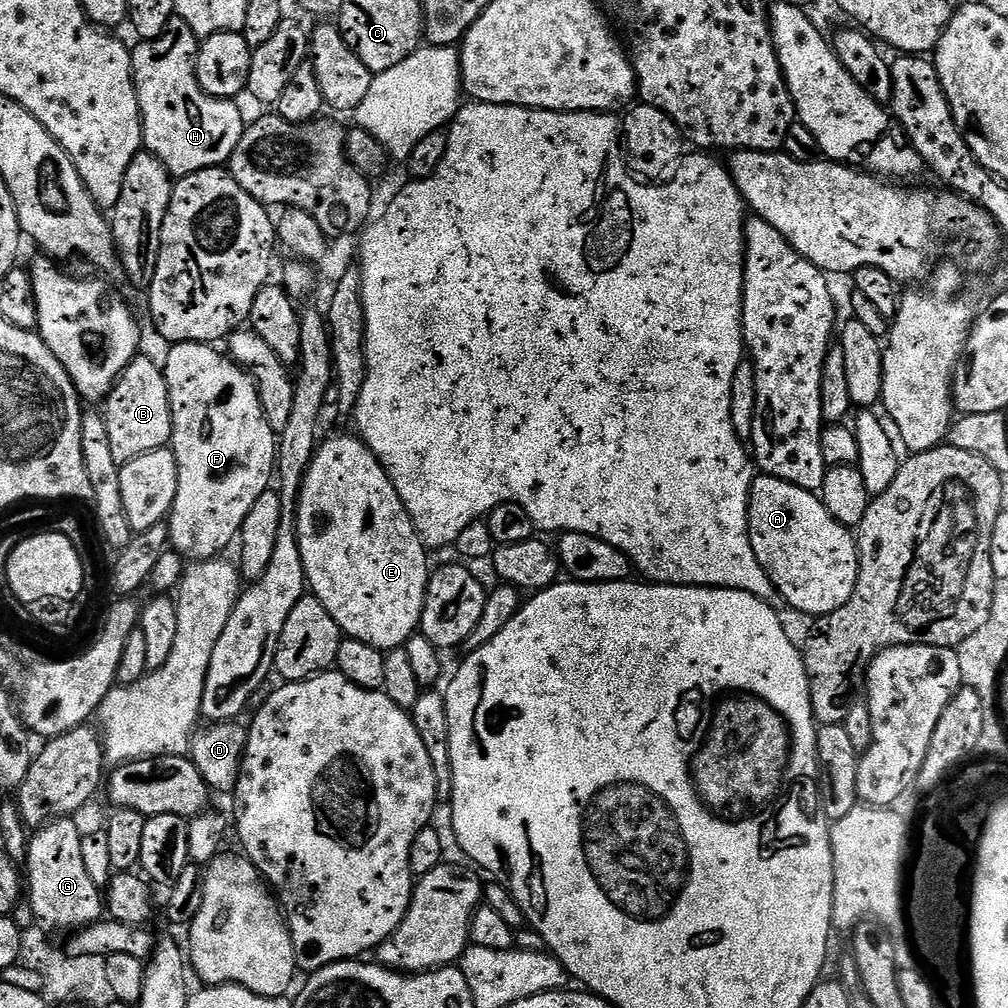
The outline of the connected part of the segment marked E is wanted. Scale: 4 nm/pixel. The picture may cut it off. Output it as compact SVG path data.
M359 435L332 436L325 444L323 441L317 447L316 455L312 458L312 465L308 468L306 478L300 487L300 501L296 504L296 533L298 534L300 553L302 554L302 566L308 579L308 588L311 595L317 596L322 602L322 606L326 606L330 618L334 618L334 622L340 627L340 631L345 637L358 642L366 642L370 646L381 650L391 650L403 648L405 642L411 636L417 635L420 627L420 615L424 609L424 595L428 589L429 553L426 551L424 543L420 541L420 536L416 532L416 527L406 510L406 506L402 506L402 498L398 498L398 490L394 490L386 470L380 465L376 455L365 446Z

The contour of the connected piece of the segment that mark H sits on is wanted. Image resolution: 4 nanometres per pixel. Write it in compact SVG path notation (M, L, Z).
M173 19L170 26L158 38L140 40L132 53L132 79L136 82L136 97L140 107L140 127L144 129L143 147L158 157L162 166L172 173L173 177L189 176L198 170L218 168L227 165L232 159L234 150L242 138L246 119L240 113L238 103L231 99L220 99L208 96L196 77L197 53L201 41L186 26L186 22Z

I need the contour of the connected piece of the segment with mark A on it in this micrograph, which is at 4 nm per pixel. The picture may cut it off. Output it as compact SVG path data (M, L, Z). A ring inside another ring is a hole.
M757 475L752 481L748 499L748 533L757 562L762 570L766 570L770 582L774 582L789 609L797 608L811 618L819 618L829 616L850 602L860 569L856 537L845 524L839 524L832 517L817 493L807 492L773 476Z

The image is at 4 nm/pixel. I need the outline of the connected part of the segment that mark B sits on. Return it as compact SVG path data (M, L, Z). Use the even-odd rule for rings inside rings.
M144 354L137 355L108 393L107 404L108 409L103 409L102 415L108 427L111 453L118 465L123 466L142 454L169 447L172 439L172 407L164 370L157 361L155 364L147 360Z

